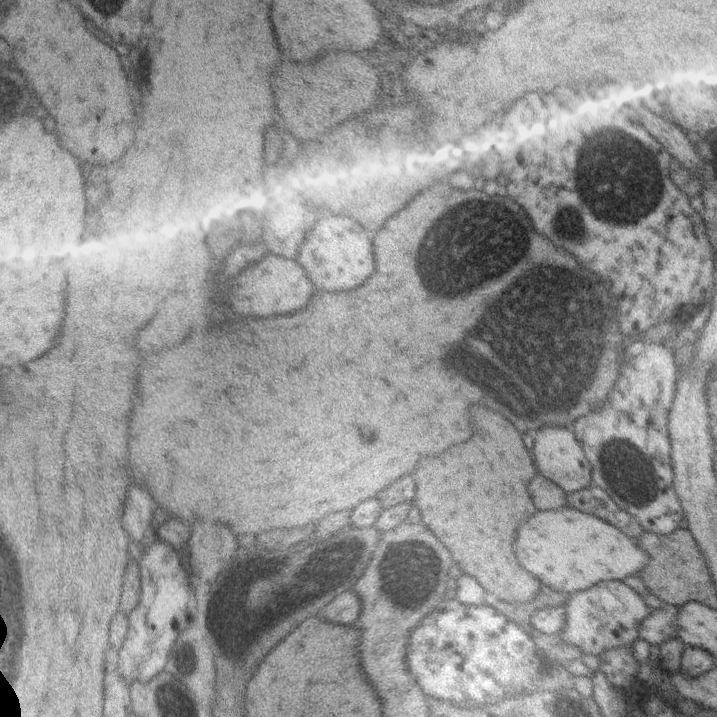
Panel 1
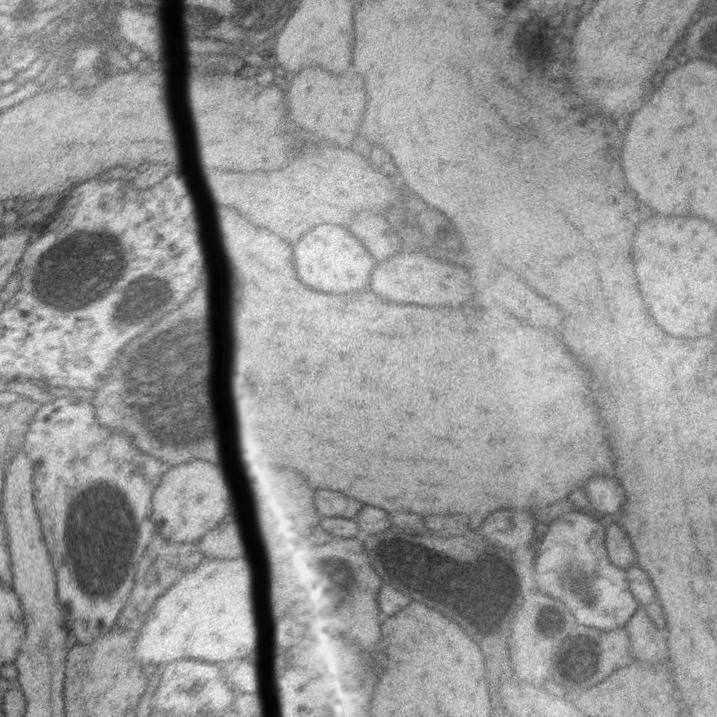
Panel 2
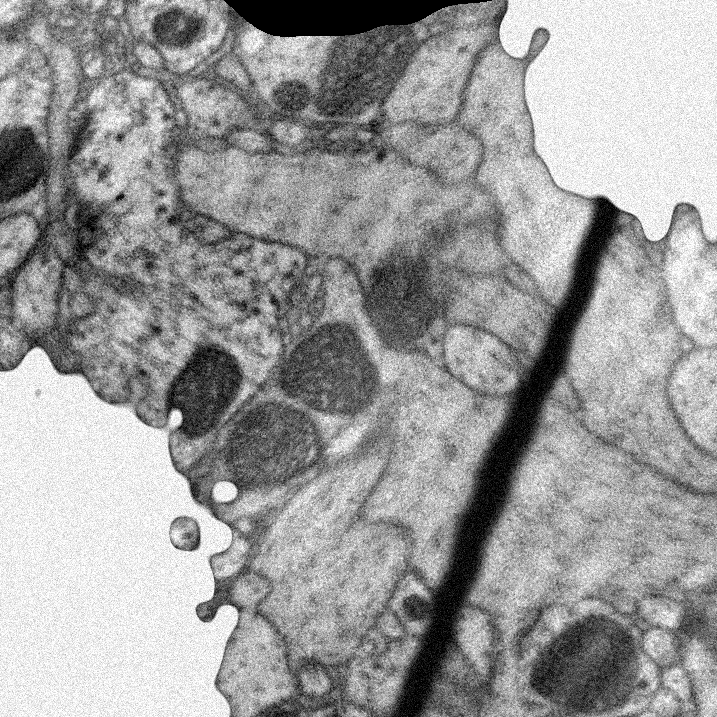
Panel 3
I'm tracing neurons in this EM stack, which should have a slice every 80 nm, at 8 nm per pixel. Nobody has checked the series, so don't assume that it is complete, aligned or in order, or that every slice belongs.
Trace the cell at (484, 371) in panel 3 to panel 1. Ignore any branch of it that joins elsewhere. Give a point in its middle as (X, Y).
(340, 253)

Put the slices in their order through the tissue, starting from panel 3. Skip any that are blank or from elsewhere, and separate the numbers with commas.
3, 2, 1

